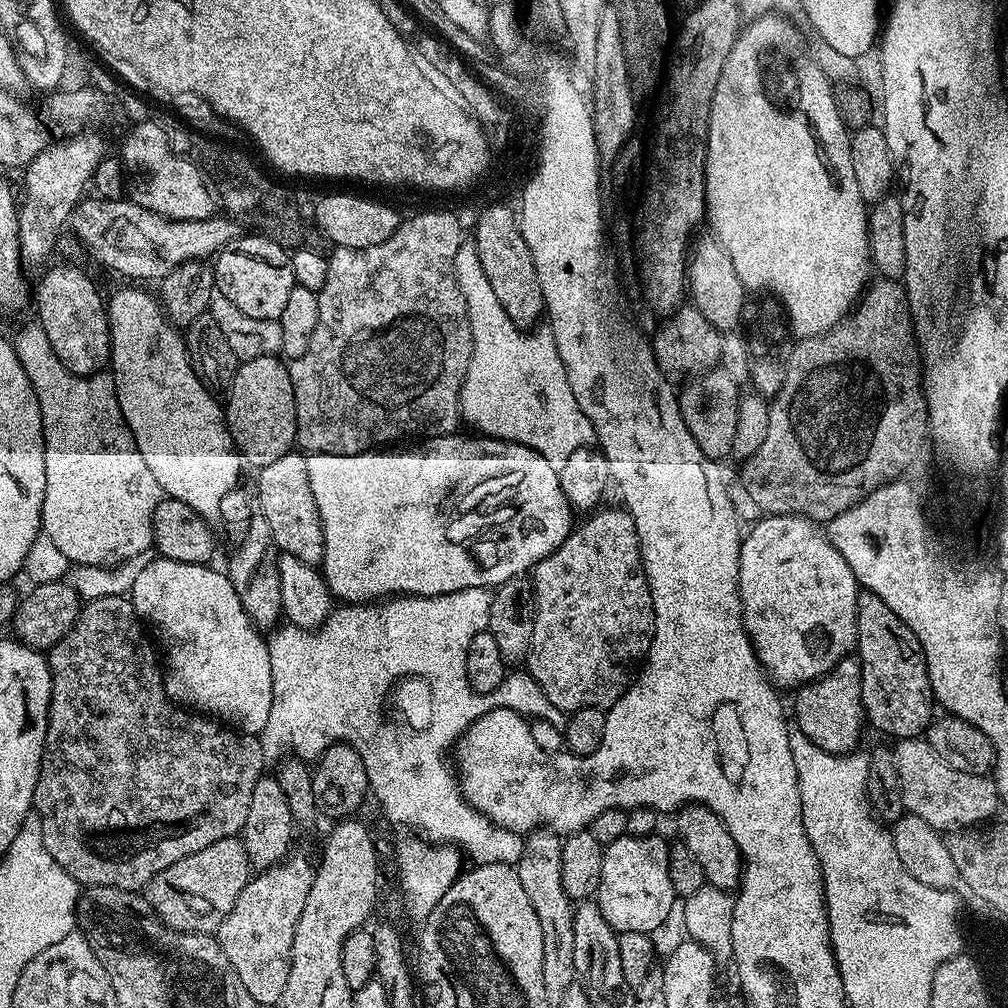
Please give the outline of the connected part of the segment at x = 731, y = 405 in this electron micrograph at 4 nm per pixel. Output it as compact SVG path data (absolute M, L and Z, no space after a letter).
M717 366L691 377L684 386L678 392L680 413L690 434L694 434L694 442L702 446L702 454L706 454L711 460L723 461L723 456L727 457L734 446L734 430L738 426L738 406L742 395L741 385L734 378L730 378L730 374L726 374L723 368Z

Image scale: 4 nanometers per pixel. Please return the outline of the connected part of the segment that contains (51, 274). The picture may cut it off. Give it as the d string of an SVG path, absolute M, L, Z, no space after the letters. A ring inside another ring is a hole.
M56 264L43 269L44 277L34 284L35 319L39 320L54 354L79 376L93 376L109 363L112 355L112 335L108 333L108 310L105 297L100 297L96 284L80 268L72 264Z

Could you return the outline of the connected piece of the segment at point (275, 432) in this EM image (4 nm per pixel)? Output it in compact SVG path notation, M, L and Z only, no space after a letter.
M279 355L243 361L232 376L226 395L228 432L245 465L253 464L256 470L265 468L297 447L294 386L288 364Z

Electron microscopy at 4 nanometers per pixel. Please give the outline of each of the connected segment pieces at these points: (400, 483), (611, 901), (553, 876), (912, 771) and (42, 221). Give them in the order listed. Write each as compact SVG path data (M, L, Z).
M453 434L450 436L433 436L425 439L421 448L404 448L401 452L392 452L396 450L373 450L370 452L359 452L358 454L350 454L343 456L342 454L326 454L325 452L314 452L308 456L306 462L306 471L310 477L310 491L314 494L314 506L318 506L318 514L322 518L322 534L324 535L324 559L322 561L322 575L328 584L328 591L332 593L337 601L343 602L348 606L360 606L365 602L376 602L381 598L392 598L397 594L404 596L440 596L444 592L453 592L454 590L470 590L471 588L491 588L505 584L507 580L512 580L516 576L524 576L531 573L532 567L542 558L546 558L558 546L562 546L562 542L567 538L568 533L574 527L572 515L574 509L569 504L568 499L561 492L560 474L557 469L550 466L550 462L546 462L546 458L542 458L542 454L538 454L534 450L530 450L524 444L511 444L508 440L493 440L490 436L483 434L471 434L472 436L460 436L461 434Z
M623 836L618 842L604 848L602 858L602 878L594 897L594 903L602 910L602 918L610 922L610 926L618 934L626 932L643 932L652 934L655 928L660 928L668 920L672 907L677 907L678 897L670 880L670 844L662 838L654 836Z
M537 828L524 836L522 858L518 858L514 865L518 879L522 881L526 895L530 898L530 906L534 906L534 914L538 914L538 923L542 926L542 979L548 999L552 1002L558 1002L576 980L572 925L574 902L562 886L563 849L564 845L557 833L547 828Z
M924 738L896 740L894 751L898 762L898 778L902 782L905 813L922 818L922 822L937 830L967 830L983 825L996 816L996 807L1001 807L1002 801L995 779L954 770L954 766L942 759L938 750L934 750L934 746L930 746Z
M80 132L64 142L50 144L23 169L24 180L22 194L18 196L17 216L20 258L25 267L41 267L46 262L44 260L54 248L58 228L69 221L91 183L98 162L105 159L103 140L90 133Z

